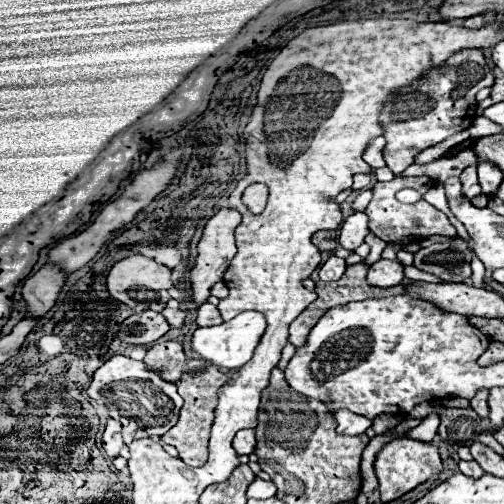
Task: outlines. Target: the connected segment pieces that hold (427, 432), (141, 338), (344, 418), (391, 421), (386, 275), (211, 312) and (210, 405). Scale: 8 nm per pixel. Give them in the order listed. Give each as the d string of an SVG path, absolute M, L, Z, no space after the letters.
M431 413L415 429L411 429L407 435L409 437L415 437L419 441L433 441L439 423L441 423L441 417L437 417L437 413Z
M153 309L129 315L121 323L121 327L137 327L137 337L119 337L123 343L133 343L133 345L151 345L169 331L167 319Z
M335 409L331 411L331 417L335 417L337 433L343 435L359 435L371 427L371 421L367 417L361 417L359 413L349 413L349 409Z
M382 414L373 419L373 429L377 433L381 433L381 431L385 431L389 427L396 426L398 422L400 422L400 415Z
M379 259L367 271L367 281L377 287L391 287L403 281L403 265L399 261Z
M205 301L205 303L199 305L199 309L197 309L197 325L217 325L221 321L223 319L221 319L221 315L219 315L219 311L217 311L217 307L213 303Z
M189 359L185 365L185 397L177 423L171 431L167 431L161 439L167 445L175 445L179 449L179 457L189 465L203 465L207 461L207 441L209 429L213 423L213 409L217 405L217 389L227 381L227 375L221 373L213 363L203 359Z

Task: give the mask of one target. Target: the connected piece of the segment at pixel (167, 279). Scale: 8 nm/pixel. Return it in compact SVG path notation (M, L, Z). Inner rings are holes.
M139 253L129 255L117 263L107 273L107 291L117 301L123 301L131 307L135 307L135 299L129 295L129 291L135 289L151 289L161 291L169 289L173 285L171 271L157 263L155 259L147 259Z

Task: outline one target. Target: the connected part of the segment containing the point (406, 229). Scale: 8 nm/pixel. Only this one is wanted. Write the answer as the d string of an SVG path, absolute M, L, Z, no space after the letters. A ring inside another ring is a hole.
M395 175L391 181L387 183L375 183L373 185L373 197L369 201L369 229L379 235L383 241L387 243L403 243L407 239L423 239L423 237L431 237L431 235L453 235L455 227L449 221L449 217L443 211L437 211L431 203L427 201L415 201L415 203L403 203L397 199L397 191L401 187L407 187L407 177Z

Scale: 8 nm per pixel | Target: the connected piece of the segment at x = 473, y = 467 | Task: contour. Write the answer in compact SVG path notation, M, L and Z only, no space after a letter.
M471 459L471 461L461 461L461 463L459 463L459 471L461 471L461 473L467 473L467 475L471 475L471 477L479 477L479 475L485 473L483 467L481 467L475 459Z

